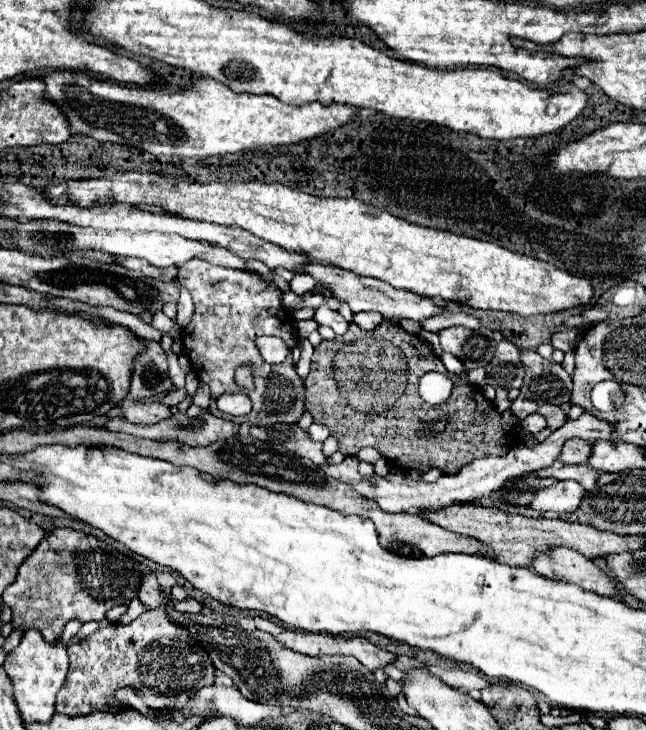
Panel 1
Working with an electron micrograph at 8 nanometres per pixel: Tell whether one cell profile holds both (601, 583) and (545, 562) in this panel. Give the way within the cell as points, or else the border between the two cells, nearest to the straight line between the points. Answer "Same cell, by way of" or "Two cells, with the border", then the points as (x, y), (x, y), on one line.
Same cell, by way of (575, 572)

